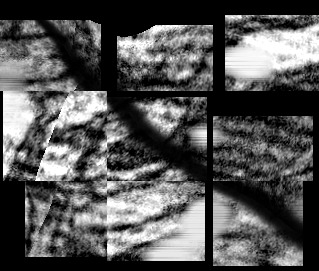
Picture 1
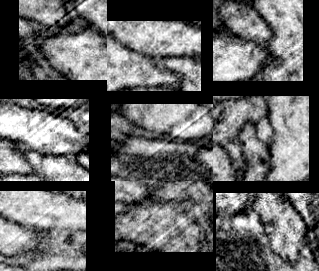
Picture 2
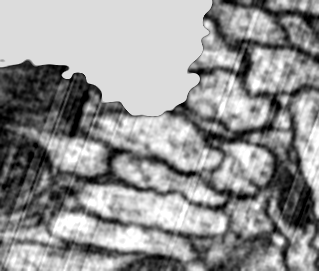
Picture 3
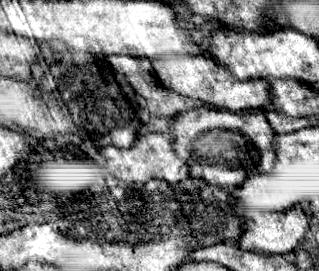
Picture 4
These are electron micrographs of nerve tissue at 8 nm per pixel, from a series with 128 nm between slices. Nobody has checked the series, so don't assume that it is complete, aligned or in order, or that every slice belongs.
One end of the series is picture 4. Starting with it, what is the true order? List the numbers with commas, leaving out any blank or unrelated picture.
4, 1, 3, 2

